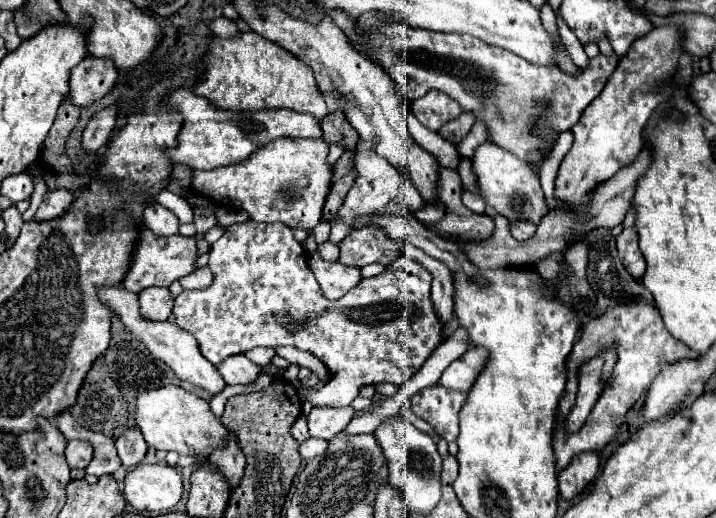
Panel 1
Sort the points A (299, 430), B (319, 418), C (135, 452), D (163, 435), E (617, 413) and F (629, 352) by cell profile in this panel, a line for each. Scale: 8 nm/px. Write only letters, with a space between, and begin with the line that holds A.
A
B
C
D
E F

